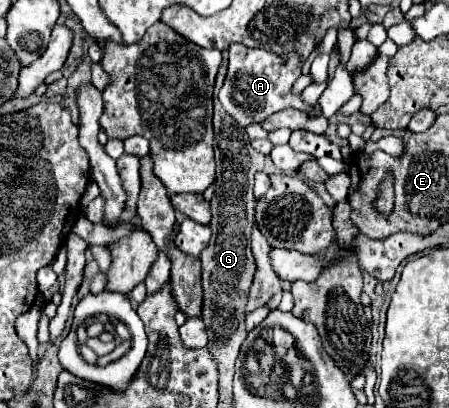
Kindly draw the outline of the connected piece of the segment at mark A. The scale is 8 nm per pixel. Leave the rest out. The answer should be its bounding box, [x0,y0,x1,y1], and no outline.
[218,43,308,127]

